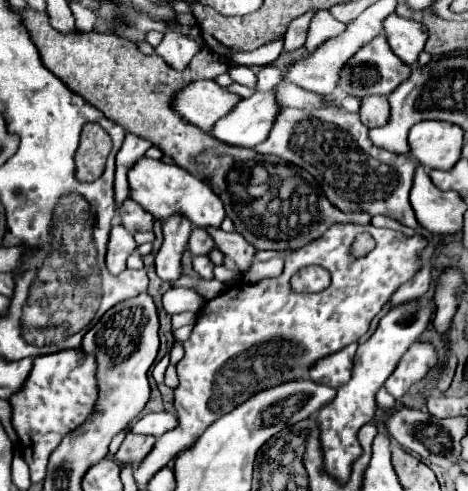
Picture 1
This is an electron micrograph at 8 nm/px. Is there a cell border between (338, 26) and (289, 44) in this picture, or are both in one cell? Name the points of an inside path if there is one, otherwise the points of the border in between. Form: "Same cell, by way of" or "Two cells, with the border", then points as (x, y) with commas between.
Two cells, with the border (304, 46), (304, 43), (307, 39), (307, 32), (310, 23), (312, 22), (314, 15), (318, 13), (318, 10)

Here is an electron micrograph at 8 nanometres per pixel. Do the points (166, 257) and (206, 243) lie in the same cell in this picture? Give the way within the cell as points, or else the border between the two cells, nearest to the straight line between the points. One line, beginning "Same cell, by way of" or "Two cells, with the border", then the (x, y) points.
Two cells, with the border (188, 249), (188, 239), (190, 233), (192, 232), (193, 226)

